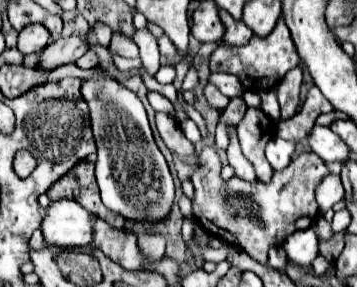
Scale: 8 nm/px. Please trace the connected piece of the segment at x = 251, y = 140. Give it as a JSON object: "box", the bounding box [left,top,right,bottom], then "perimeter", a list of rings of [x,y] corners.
{"box":[237,107,275,183],"perimeter":[[[249,107],[243,121],[237,125],[241,151],[247,157],[247,161],[255,167],[257,179],[261,183],[269,183],[273,175],[273,167],[265,159],[265,145],[275,137],[275,125],[273,121],[255,107]]]}

